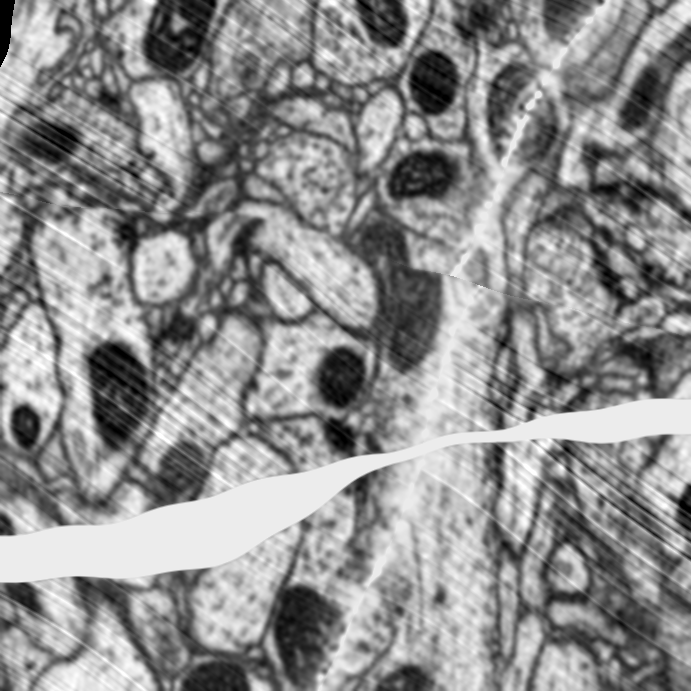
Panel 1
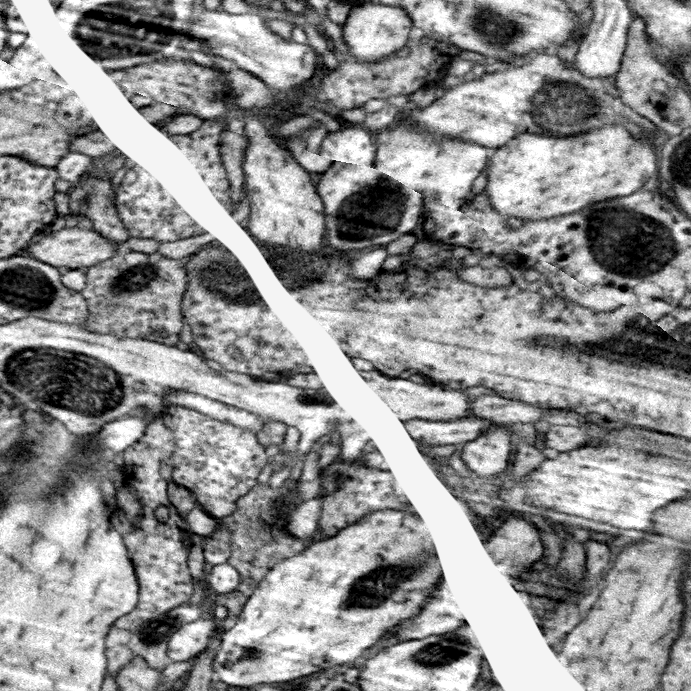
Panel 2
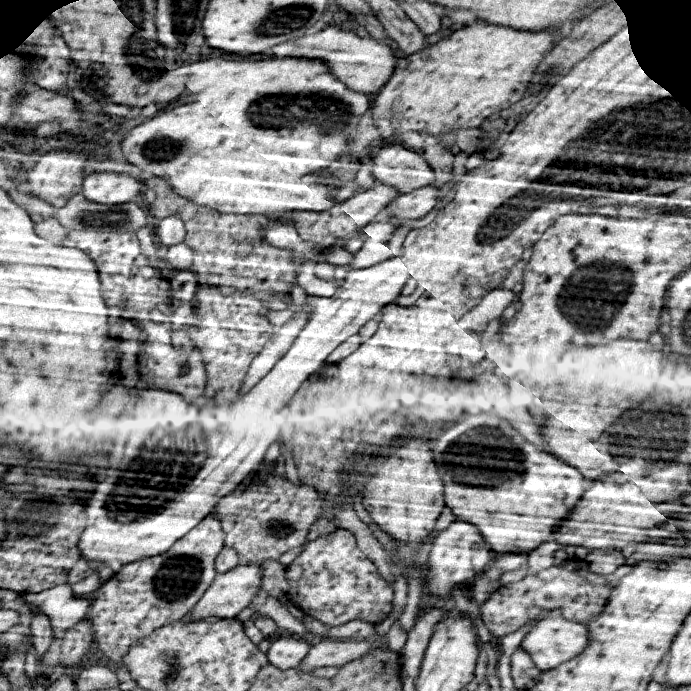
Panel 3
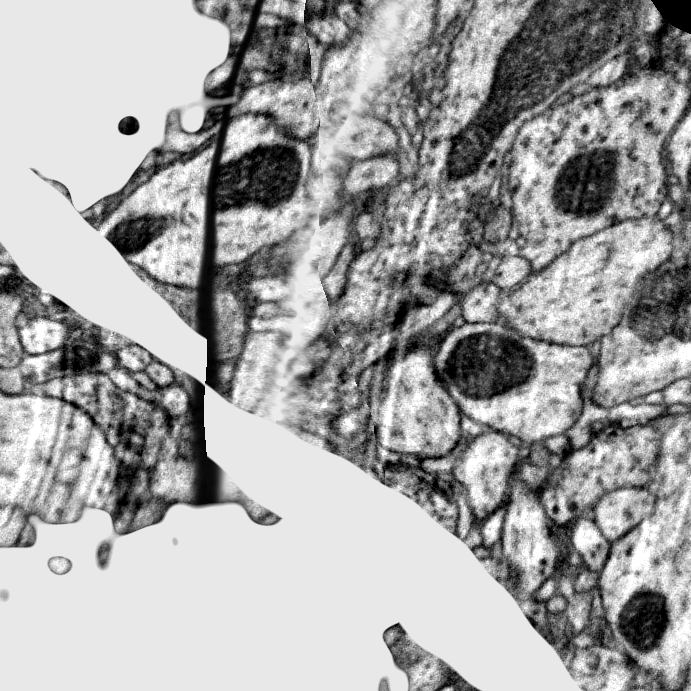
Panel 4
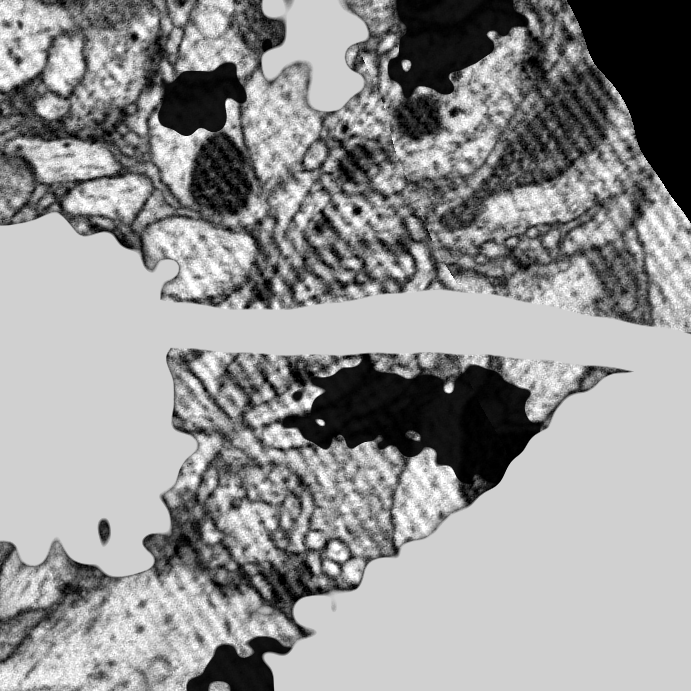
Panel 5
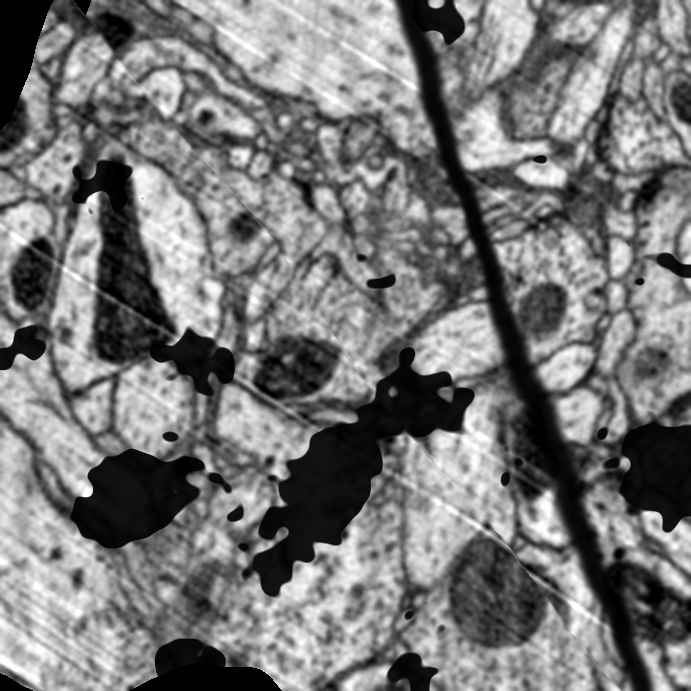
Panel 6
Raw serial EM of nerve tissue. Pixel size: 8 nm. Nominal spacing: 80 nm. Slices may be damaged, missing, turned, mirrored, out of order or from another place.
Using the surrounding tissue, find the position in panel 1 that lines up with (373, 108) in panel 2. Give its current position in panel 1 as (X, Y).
(227, 288)

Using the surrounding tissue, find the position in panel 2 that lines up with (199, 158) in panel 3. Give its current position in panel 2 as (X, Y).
(280, 624)

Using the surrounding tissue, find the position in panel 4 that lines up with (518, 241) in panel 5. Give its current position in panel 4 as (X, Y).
(434, 97)

